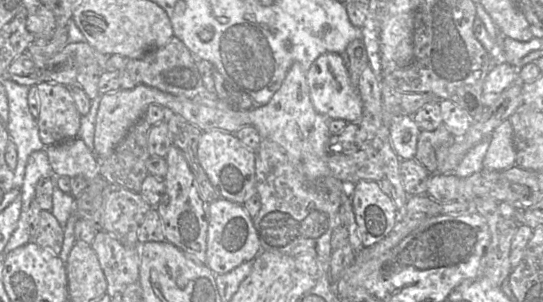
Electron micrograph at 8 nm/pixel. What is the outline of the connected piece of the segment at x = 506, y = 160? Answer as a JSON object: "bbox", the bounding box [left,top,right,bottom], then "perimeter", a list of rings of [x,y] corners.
{"bbox":[483,120,516,170],"perimeter":[[[504,120],[491,134],[491,142],[483,160],[484,168],[503,170],[516,165],[513,127],[510,120]]]}

